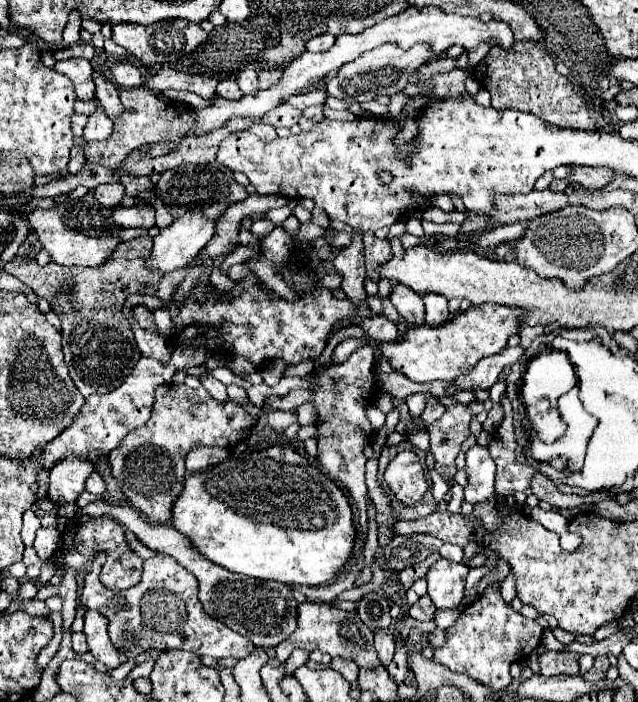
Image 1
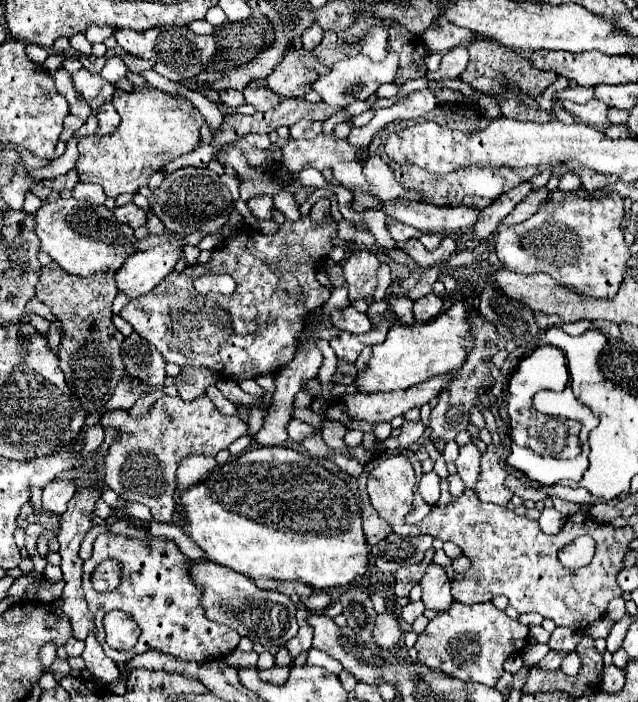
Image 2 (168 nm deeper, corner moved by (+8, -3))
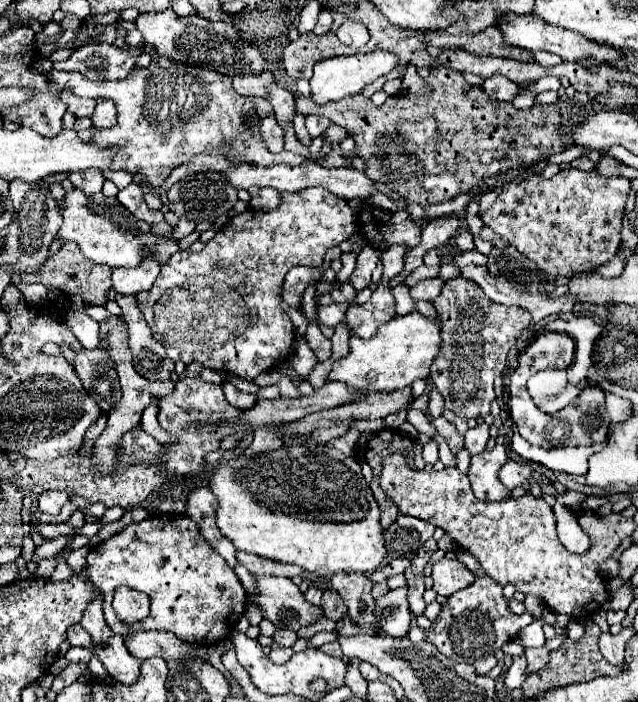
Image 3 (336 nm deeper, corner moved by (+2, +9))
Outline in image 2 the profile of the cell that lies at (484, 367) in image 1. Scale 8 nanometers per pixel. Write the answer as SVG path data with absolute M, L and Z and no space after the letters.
M433 376L413 388L377 394L351 394L343 396L347 414L353 420L365 422L391 422L395 416L403 416L409 408L423 406L431 398L437 398L441 390L453 382L455 376Z

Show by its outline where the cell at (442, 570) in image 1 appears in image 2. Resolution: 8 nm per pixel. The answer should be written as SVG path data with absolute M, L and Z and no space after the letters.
M429 564L427 572L421 580L421 588L423 588L423 602L429 610L433 612L445 612L451 608L453 604L453 596L451 596L451 580L447 578L445 570L437 564Z

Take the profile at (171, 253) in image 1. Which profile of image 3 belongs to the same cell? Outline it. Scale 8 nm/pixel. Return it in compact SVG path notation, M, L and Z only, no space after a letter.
M153 258L143 260L137 268L113 268L113 290L123 296L135 296L149 290L159 276L159 264Z

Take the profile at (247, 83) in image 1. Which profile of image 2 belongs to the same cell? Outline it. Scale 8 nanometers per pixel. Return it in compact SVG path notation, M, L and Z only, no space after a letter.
M245 86L245 88L243 88L243 96L245 96L245 102L247 102L247 104L253 104L253 106L255 106L257 110L261 110L261 112L267 112L267 110L275 108L275 106L281 102L281 98L279 98L277 94L269 92L269 90L263 88L263 86L257 86L257 88Z

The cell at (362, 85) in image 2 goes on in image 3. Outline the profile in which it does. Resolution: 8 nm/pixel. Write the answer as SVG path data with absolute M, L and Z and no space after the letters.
M375 50L369 54L351 54L351 56L333 56L327 60L321 60L319 64L315 64L315 72L313 78L309 80L311 84L311 100L315 104L327 104L327 102L337 102L345 96L351 94L361 94L363 86L377 80L379 76L391 72L395 68L395 60L397 56L385 50Z

